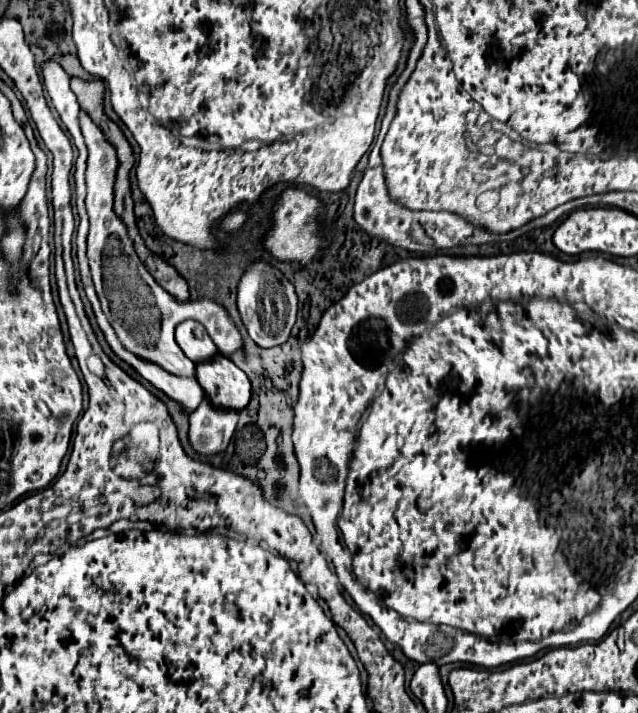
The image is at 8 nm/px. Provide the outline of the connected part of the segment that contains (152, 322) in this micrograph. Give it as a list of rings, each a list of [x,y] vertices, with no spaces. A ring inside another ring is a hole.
[[[82,111],[82,133],[88,147],[88,169],[86,169],[86,209],[90,217],[90,233],[88,233],[88,265],[92,273],[92,281],[102,305],[102,311],[106,313],[110,325],[114,327],[120,343],[124,349],[134,353],[140,359],[146,359],[168,373],[182,375],[182,377],[194,377],[194,371],[182,369],[182,359],[178,359],[178,343],[174,341],[174,329],[184,319],[198,319],[210,331],[212,341],[216,347],[220,347],[220,353],[226,357],[232,355],[242,347],[240,333],[232,319],[228,317],[226,309],[210,299],[200,301],[188,301],[178,303],[174,297],[170,297],[158,283],[152,279],[152,275],[146,271],[144,263],[138,259],[132,241],[126,233],[124,223],[118,219],[118,215],[112,209],[114,199],[114,179],[116,179],[116,151],[106,143],[106,137],[90,119],[86,119],[86,113]],[[110,237],[118,239],[118,245],[108,245]]]

